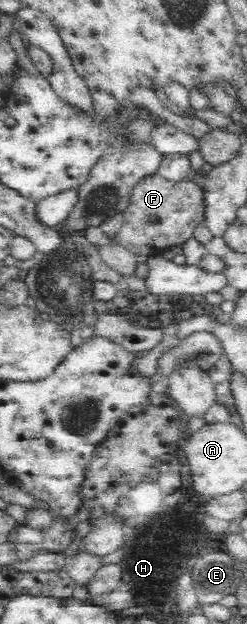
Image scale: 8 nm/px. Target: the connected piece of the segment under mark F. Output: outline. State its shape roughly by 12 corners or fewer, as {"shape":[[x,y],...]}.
{"shape":[[139,180],[111,237],[132,253],[182,245],[205,222],[204,188]]}

